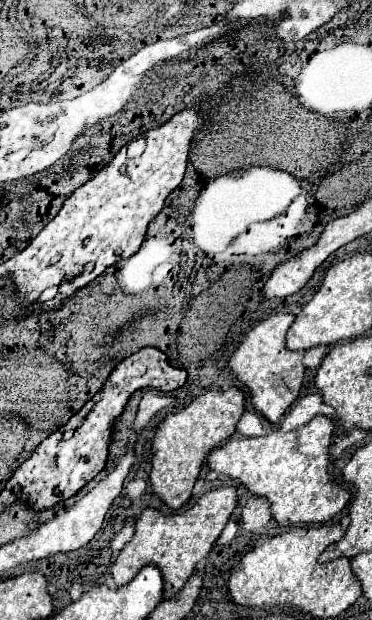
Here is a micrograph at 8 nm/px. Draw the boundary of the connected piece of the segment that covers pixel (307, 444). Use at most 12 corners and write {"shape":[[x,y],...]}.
{"shape":[[334,422],[230,438],[220,474],[266,496],[282,526],[332,520]]}

